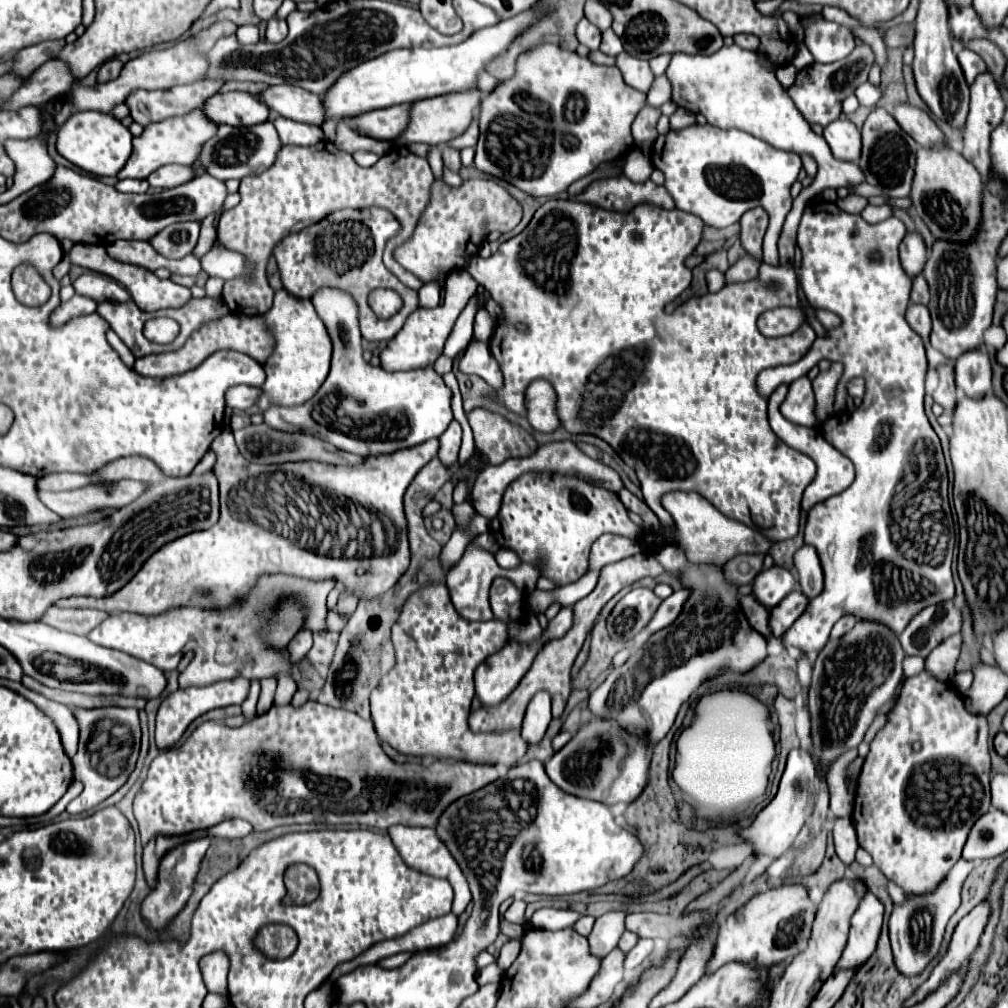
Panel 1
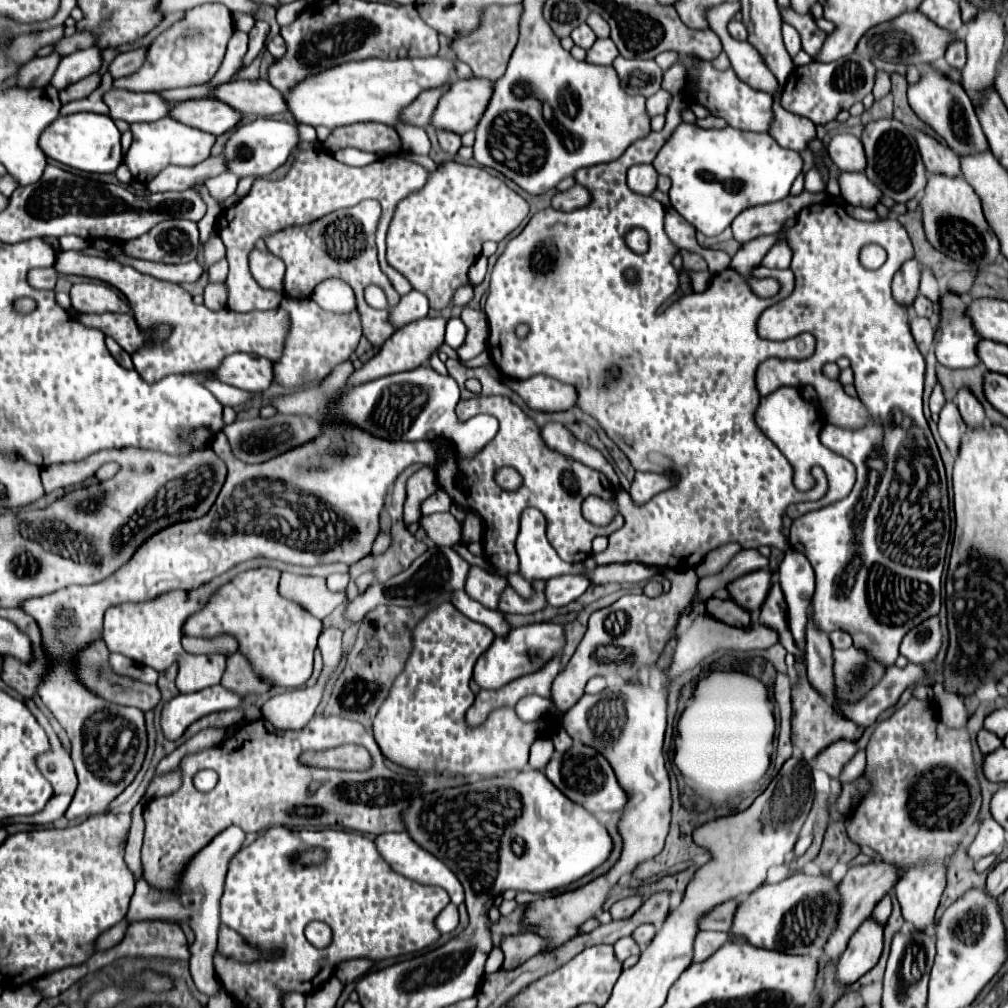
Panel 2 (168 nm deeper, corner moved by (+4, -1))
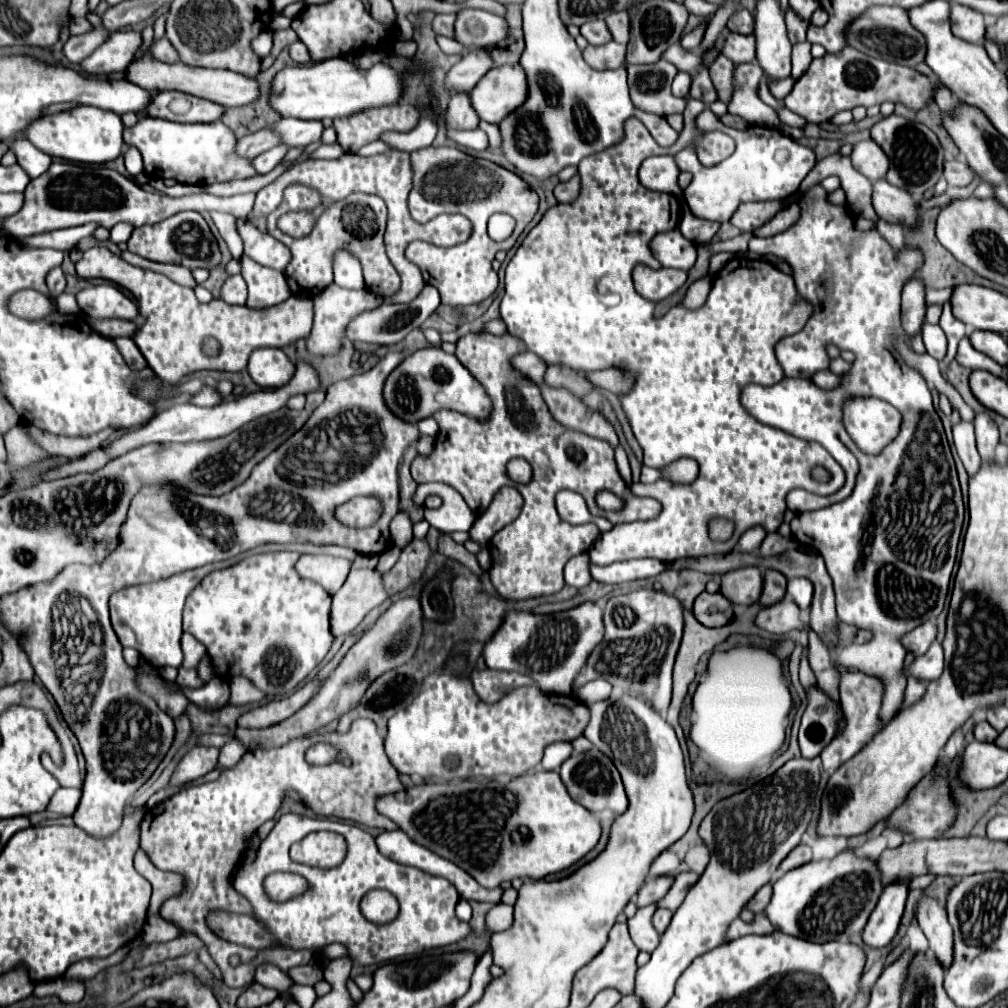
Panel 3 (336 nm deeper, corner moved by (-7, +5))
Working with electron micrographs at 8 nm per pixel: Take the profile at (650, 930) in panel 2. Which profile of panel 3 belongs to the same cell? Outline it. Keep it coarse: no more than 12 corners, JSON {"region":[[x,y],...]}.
{"region":[[662,910],[654,912],[652,924],[662,932],[668,928],[672,912]]}

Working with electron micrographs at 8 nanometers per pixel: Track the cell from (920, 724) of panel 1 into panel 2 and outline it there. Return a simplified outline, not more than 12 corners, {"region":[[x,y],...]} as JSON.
{"region":[[911,698],[867,744],[847,834],[927,932],[977,820],[969,734]]}

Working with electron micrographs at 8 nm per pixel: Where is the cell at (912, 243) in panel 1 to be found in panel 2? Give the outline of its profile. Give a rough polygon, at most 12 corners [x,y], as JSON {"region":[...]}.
{"region":[[907,260],[893,278],[893,298],[909,308],[917,298],[917,260]]}

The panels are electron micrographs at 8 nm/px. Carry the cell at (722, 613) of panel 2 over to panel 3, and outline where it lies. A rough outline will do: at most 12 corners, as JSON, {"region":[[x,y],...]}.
{"region":[[702,592],[694,602],[694,616],[716,628],[732,622],[730,600]]}

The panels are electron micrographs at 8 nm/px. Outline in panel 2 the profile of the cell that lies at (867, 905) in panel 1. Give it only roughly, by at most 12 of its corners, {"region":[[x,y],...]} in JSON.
{"region":[[885,896],[873,910],[873,918],[881,924],[891,914],[891,896]]}

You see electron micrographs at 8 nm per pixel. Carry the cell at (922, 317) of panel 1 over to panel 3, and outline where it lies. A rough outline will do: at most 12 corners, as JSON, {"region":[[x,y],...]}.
{"region":[[924,322],[926,352],[936,360],[946,354],[946,336],[938,324]]}

